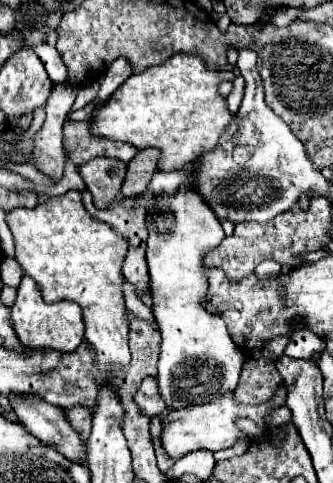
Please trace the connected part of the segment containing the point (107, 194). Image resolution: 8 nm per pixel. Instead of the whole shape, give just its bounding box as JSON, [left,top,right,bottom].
[79,157,127,209]

